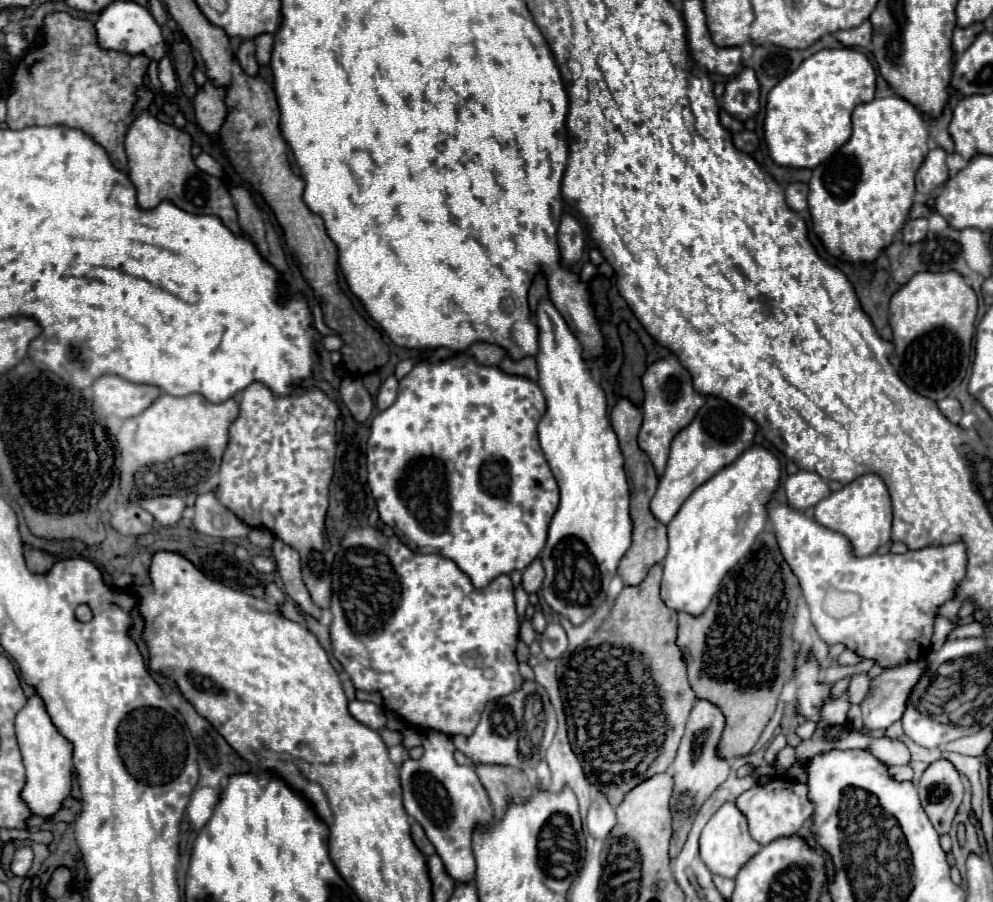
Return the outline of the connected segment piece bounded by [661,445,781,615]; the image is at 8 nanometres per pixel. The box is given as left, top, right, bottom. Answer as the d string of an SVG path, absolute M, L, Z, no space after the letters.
M753 445L697 487L667 525L669 551L663 561L661 597L667 607L701 615L727 571L751 549L767 523L767 501L781 477L779 459L763 445Z

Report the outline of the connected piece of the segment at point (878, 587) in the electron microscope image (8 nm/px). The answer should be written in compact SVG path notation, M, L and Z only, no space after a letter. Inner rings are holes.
M771 501L769 519L773 521L779 549L799 579L811 611L811 621L829 647L841 643L859 653L861 659L873 659L875 665L883 669L919 661L927 655L931 649L933 625L939 617L937 609L955 597L957 587L967 573L967 549L963 541L929 545L901 555L873 553L857 557L845 535L819 525L787 505ZM835 591L855 593L859 597L859 607L851 611L849 603L825 613L825 597Z

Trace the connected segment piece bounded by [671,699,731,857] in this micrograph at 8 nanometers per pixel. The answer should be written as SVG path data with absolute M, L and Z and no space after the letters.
M699 699L689 715L687 721L687 729L685 735L681 739L677 757L671 765L671 773L675 779L675 787L673 787L673 795L671 795L671 815L673 815L673 839L671 839L671 857L675 857L681 849L683 843L689 835L689 829L693 825L693 819L697 815L697 811L701 809L701 805L705 803L705 799L727 779L729 775L729 761L717 755L717 747L721 741L721 733L723 733L723 725L725 725L725 717L723 711L707 701L707 699Z

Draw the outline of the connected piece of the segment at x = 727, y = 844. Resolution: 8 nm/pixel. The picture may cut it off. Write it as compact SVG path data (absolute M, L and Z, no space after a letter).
M725 803L707 821L707 825L701 831L701 859L709 867L709 871L713 875L735 879L737 873L739 873L739 869L743 869L743 865L747 865L747 861L751 857L755 857L755 853L759 853L759 849L761 849L761 845L749 835L747 821L739 813L739 809L735 807L735 803Z

